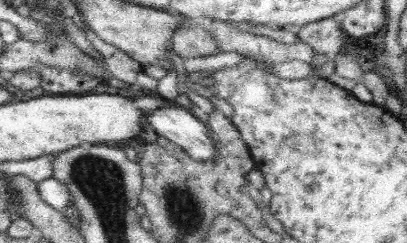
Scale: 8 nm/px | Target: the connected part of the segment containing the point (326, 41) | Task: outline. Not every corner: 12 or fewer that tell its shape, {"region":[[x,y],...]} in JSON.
{"region":[[332,17],[302,25],[297,37],[333,60],[348,41]]}

